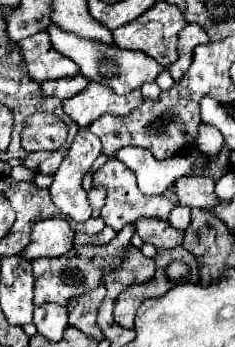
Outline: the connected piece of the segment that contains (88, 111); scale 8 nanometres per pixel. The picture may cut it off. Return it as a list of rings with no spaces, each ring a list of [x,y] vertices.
[[[89,83],[87,89],[77,93],[75,97],[69,97],[63,101],[63,111],[77,125],[87,127],[95,119],[99,119],[103,113],[127,115],[141,101],[143,101],[143,97],[141,97],[139,89],[135,89],[127,95],[115,95],[115,91],[111,91],[99,83]]]

